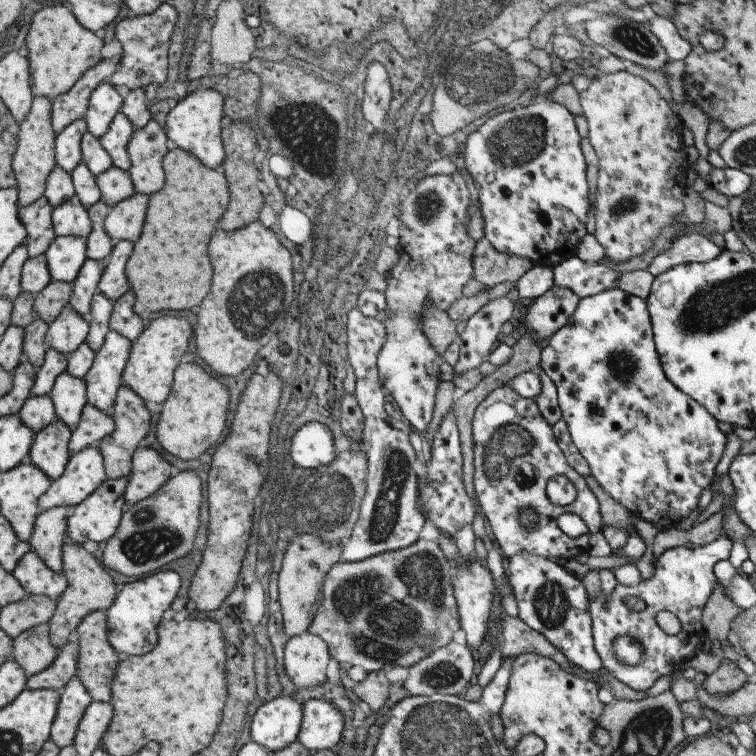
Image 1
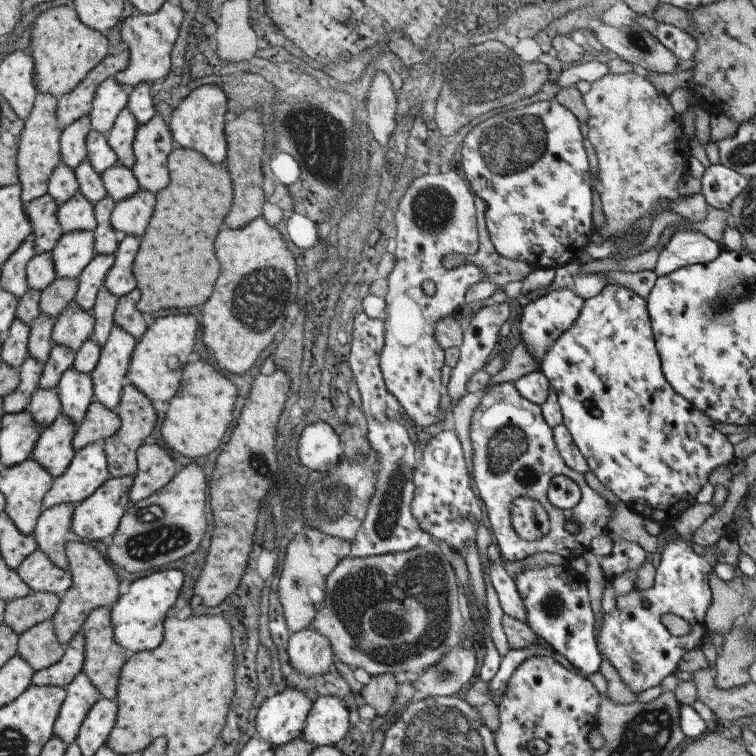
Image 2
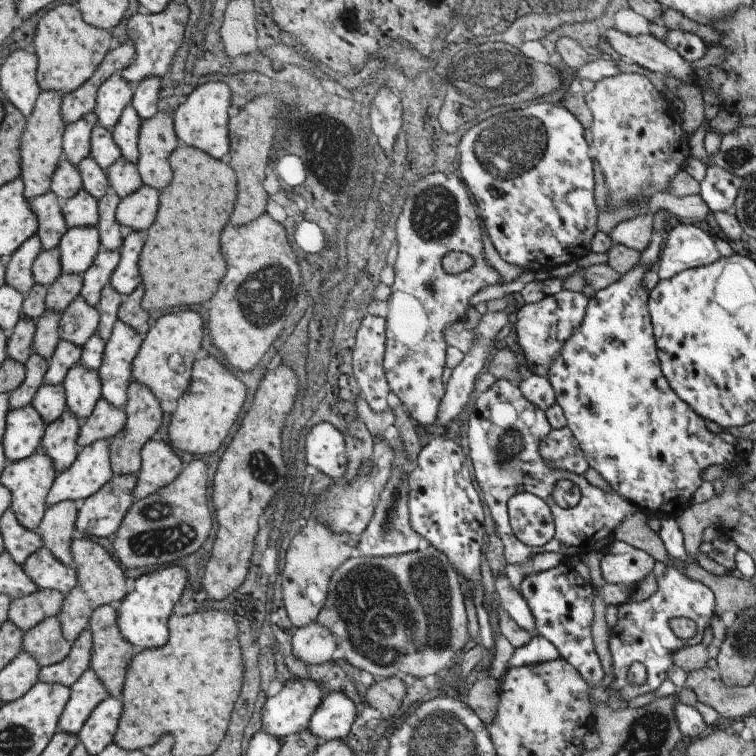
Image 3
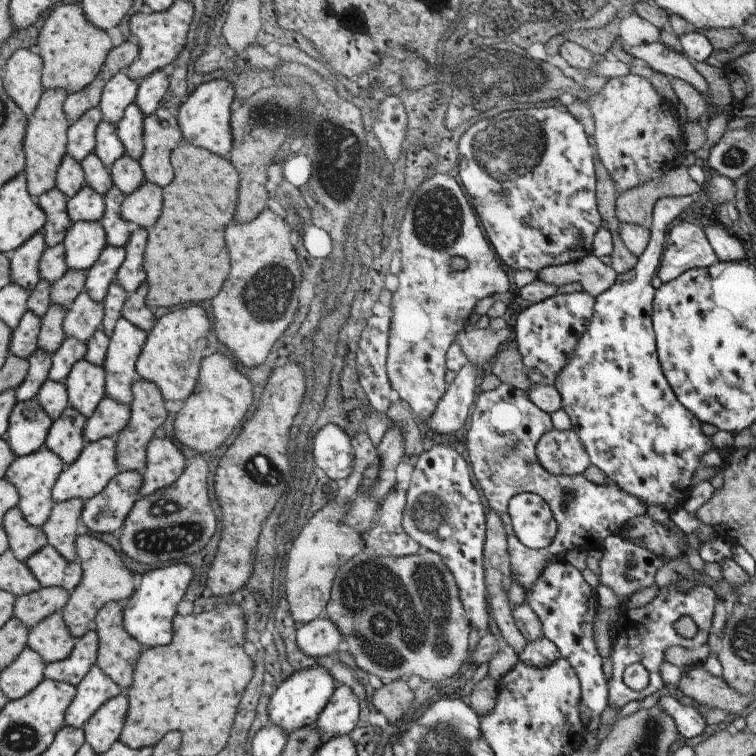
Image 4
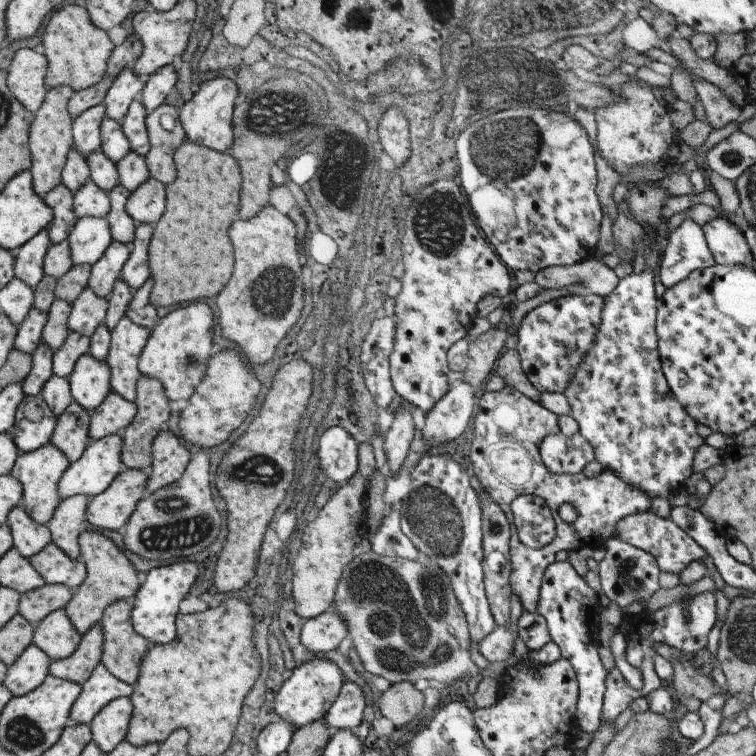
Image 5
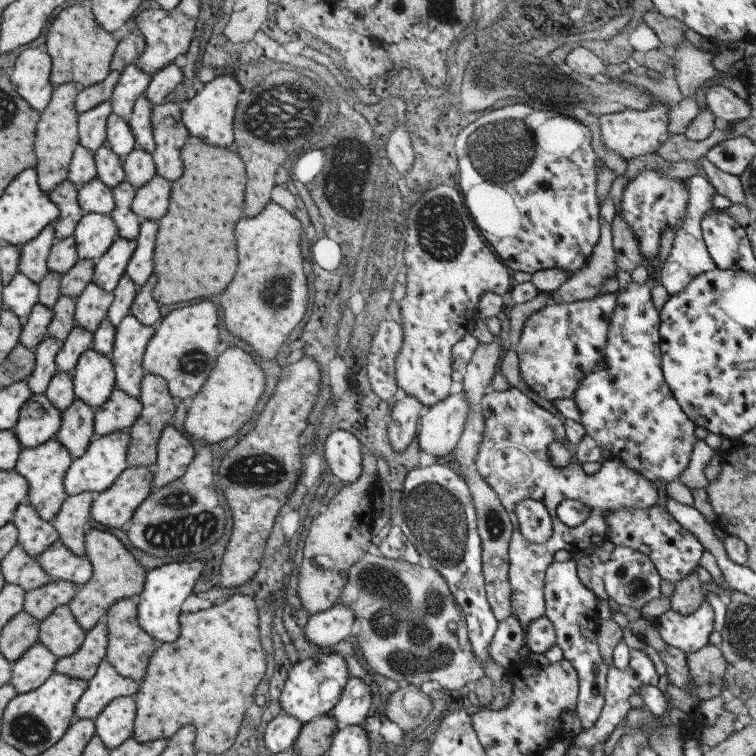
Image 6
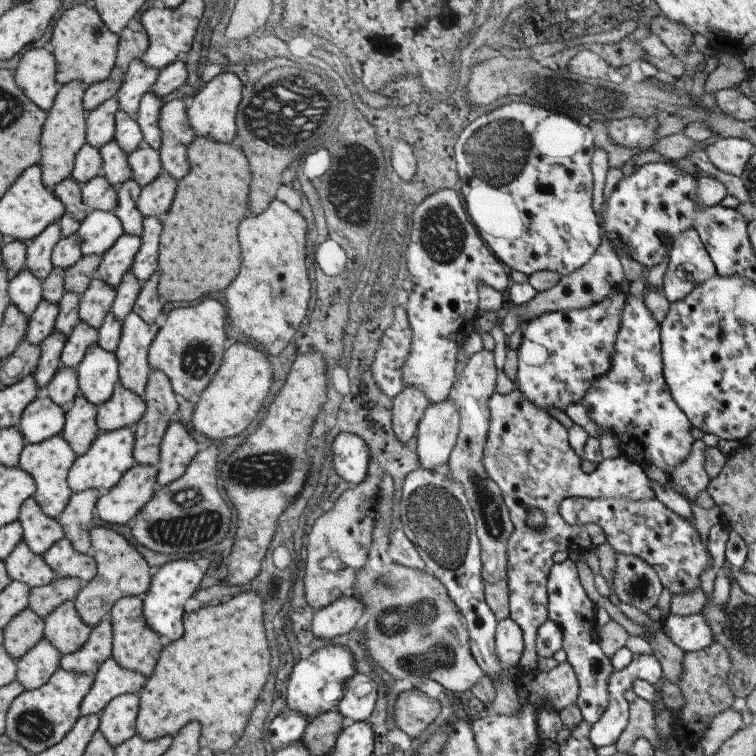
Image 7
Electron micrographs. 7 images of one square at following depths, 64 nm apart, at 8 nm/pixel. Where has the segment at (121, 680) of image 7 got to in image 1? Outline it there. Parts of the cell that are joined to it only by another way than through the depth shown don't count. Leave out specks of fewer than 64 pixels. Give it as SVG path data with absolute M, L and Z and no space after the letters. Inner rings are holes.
M73 675L67 681L67 684L61 688L60 694L57 712L51 722L49 733L49 739L55 742L55 746L59 746L59 749L72 744L83 712L92 701L78 675Z

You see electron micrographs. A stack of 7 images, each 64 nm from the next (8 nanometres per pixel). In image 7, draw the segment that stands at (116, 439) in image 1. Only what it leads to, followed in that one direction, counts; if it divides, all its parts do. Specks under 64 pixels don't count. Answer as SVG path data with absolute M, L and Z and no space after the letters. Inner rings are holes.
M157 370L147 376L145 390L141 396L145 402L145 414L133 425L135 444L133 444L133 463L135 465L154 466L159 462L161 437L177 413L178 404L167 376Z

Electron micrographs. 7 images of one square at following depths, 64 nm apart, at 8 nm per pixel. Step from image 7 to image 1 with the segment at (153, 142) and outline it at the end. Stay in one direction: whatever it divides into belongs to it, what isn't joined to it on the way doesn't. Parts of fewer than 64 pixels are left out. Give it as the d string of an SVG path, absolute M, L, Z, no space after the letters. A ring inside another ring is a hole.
M119 111L113 116L107 132L99 137L99 144L105 150L105 154L111 158L112 166L123 172L128 171L131 166L125 148L134 130L131 122Z

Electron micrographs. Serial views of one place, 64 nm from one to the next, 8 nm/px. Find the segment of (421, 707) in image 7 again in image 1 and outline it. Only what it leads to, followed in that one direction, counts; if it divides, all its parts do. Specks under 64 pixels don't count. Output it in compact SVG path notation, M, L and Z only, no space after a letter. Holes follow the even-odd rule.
M366 672L365 678L353 686L353 692L358 700L362 700L373 712L380 712L387 698L391 684L385 677L385 672Z

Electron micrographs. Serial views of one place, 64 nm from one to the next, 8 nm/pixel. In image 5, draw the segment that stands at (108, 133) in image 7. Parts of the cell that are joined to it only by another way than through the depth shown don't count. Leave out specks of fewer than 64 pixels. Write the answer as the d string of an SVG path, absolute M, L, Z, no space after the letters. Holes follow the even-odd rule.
M103 104L92 106L84 110L73 119L71 134L73 138L73 149L83 156L96 151L101 146L101 134L99 125L105 116Z

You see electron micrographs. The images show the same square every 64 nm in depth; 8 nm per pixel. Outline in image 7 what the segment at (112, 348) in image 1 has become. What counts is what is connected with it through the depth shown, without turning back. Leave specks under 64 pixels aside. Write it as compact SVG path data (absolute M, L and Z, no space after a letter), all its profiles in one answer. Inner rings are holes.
M132 310L121 321L121 336L114 350L118 381L140 397L151 372L147 350L157 330L157 324L145 324Z

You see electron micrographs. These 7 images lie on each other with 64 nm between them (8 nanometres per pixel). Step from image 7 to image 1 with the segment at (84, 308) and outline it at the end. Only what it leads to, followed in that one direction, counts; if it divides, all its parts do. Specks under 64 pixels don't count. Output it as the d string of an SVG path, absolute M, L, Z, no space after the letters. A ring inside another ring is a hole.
M66 304L48 324L43 340L47 348L53 348L59 354L68 356L86 340L87 330L87 316L79 316L69 304Z

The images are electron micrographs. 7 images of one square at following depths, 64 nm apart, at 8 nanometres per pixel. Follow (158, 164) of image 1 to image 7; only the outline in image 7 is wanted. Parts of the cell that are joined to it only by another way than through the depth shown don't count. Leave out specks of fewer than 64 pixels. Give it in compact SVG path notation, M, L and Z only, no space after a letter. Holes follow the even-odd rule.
M187 100L163 103L158 111L160 146L157 150L161 171L170 178L179 180L189 168L186 147L195 138L194 131L186 122Z

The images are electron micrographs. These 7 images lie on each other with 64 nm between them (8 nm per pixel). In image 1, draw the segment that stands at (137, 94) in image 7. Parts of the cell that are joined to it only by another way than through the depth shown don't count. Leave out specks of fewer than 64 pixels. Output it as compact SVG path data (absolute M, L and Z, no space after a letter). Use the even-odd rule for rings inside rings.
M108 81L101 82L89 95L87 112L83 118L89 134L99 138L107 132L113 116L119 112L123 104L124 92L117 90Z

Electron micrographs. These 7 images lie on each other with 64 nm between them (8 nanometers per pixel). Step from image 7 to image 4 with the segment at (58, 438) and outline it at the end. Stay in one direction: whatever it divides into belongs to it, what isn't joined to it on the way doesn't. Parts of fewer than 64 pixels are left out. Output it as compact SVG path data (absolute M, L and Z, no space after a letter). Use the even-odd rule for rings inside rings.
M44 446L25 456L15 457L13 462L9 464L4 478L17 490L16 506L27 524L35 527L45 524L45 520L47 520L49 512L51 512L51 507L54 505L53 500L51 500L51 488L53 488L55 480L57 480L63 469L63 460Z

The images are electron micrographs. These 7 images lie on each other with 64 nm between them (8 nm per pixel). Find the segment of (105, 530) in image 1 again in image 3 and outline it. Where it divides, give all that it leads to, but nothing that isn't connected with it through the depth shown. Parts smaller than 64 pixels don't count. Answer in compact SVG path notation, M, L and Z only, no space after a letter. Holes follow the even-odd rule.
M113 475L103 486L79 503L75 519L76 535L107 538L119 528L134 498L134 475Z

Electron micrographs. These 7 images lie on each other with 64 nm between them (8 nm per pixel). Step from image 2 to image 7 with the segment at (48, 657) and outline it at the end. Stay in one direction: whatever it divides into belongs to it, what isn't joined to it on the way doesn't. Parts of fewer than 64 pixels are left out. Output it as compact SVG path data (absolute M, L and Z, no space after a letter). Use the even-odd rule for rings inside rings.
M67 600L44 618L43 637L53 644L53 648L57 648L59 654L65 655L81 648L91 629L78 616L74 600Z

